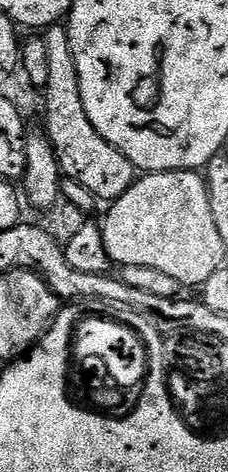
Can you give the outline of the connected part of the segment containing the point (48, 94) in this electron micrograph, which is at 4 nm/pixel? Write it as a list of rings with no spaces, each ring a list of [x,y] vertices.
[[[52,26],[46,29],[45,41],[48,48],[49,80],[46,88],[41,92],[43,101],[41,120],[47,123],[45,134],[57,154],[59,171],[66,179],[81,182],[81,186],[85,186],[85,190],[89,190],[89,194],[93,194],[96,201],[117,201],[121,198],[121,194],[125,194],[125,190],[134,186],[137,179],[136,166],[133,162],[129,162],[129,158],[125,158],[125,154],[118,152],[108,140],[101,138],[99,131],[89,122],[89,114],[85,114],[85,106],[81,102],[81,82],[77,78],[77,62],[69,46],[69,34],[66,27]]]

